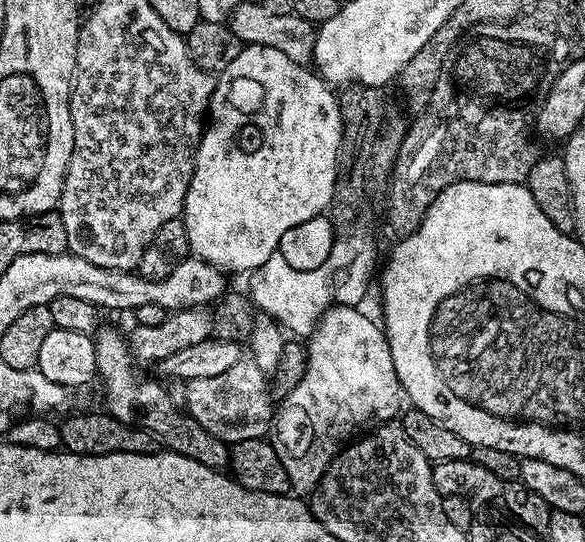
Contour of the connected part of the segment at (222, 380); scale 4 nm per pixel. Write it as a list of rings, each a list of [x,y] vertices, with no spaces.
[[[241,359],[229,367],[229,371],[221,371],[221,375],[209,375],[209,379],[193,379],[186,382],[185,392],[187,394],[186,412],[191,414],[209,435],[228,443],[234,443],[241,439],[266,438],[273,425],[273,400],[269,392],[269,381],[257,367],[257,363],[250,359]]]

